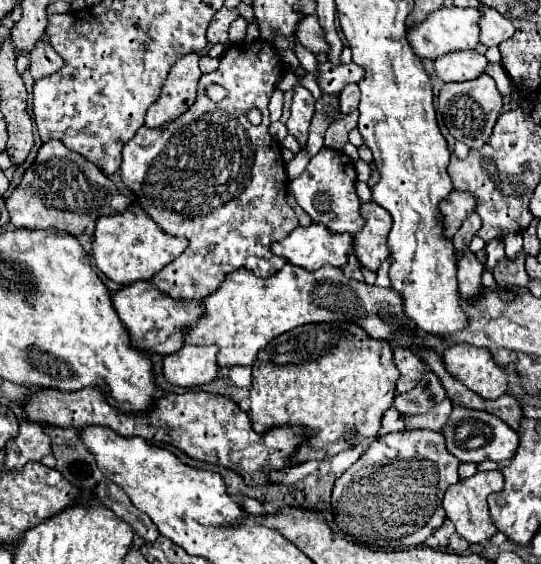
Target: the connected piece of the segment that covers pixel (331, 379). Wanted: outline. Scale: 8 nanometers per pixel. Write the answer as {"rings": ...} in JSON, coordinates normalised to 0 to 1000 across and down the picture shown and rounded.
{"rings":[[[573,573],[529,587],[484,619],[466,647],[462,739],[477,768],[492,768],[514,754],[569,757],[573,768],[540,807],[543,821],[603,817],[636,796],[688,778],[706,761],[706,739],[725,722],[732,676],[739,661],[725,637],[725,615],[710,601],[688,601],[658,573]]]}

